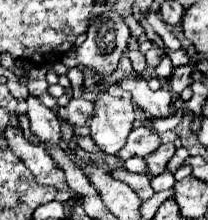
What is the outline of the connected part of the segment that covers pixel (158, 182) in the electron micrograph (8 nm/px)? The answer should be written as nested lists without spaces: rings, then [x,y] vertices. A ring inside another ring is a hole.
[[[163,171],[161,175],[157,175],[157,177],[151,179],[153,191],[165,191],[165,189],[171,189],[173,185],[175,185],[175,179],[173,179],[171,171]]]

